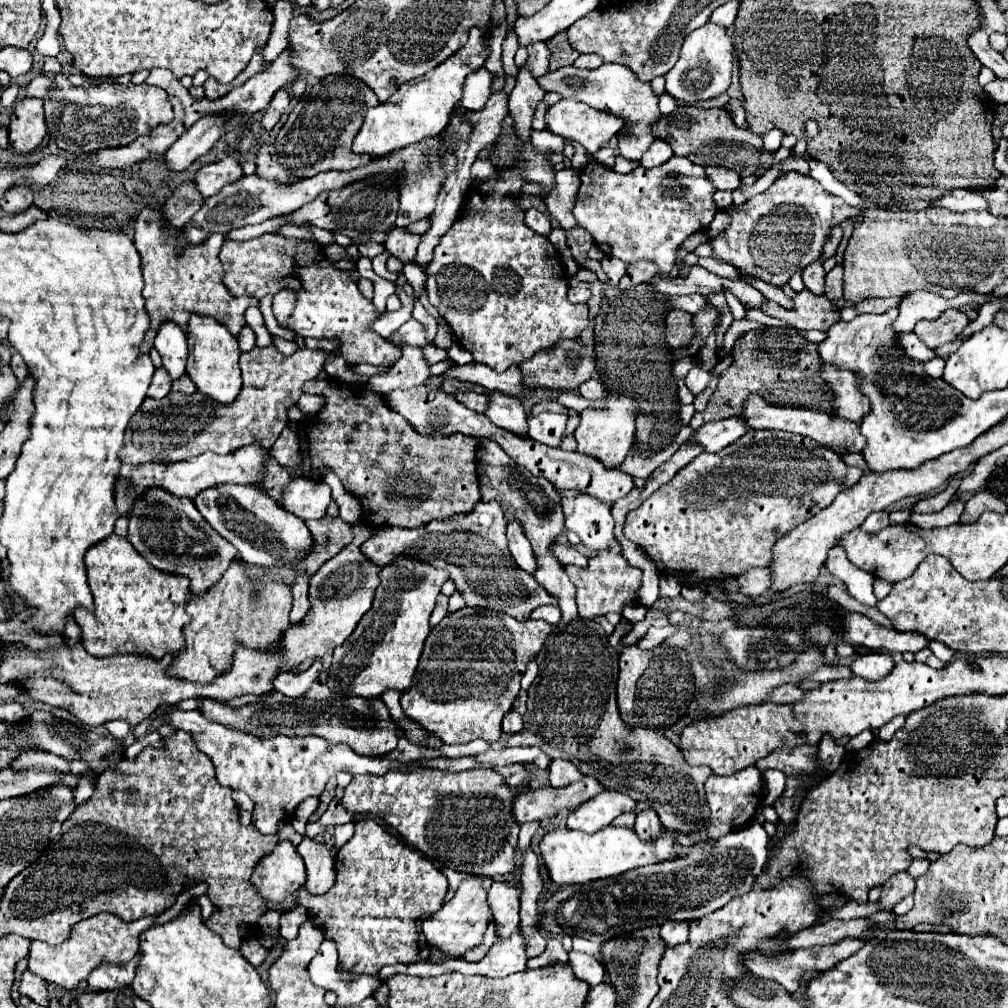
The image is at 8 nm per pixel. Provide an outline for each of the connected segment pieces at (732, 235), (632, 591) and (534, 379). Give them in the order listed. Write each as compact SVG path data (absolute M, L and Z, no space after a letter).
M787 172L779 176L763 194L757 194L741 206L731 206L729 214L731 226L723 236L711 240L713 258L721 258L745 274L781 288L797 270L803 270L821 256L823 242L829 236L831 226L865 214L865 210L853 206L849 210L841 198L829 194L811 176Z
M605 550L597 552L589 558L587 568L577 566L563 566L565 574L577 588L577 610L579 616L585 620L595 620L599 616L605 616L607 612L621 614L625 606L637 604L637 590L641 588L641 570L627 564L625 556L617 550Z
M559 340L553 348L541 350L531 360L519 364L519 368L523 372L523 382L529 388L575 390L595 374L597 362L595 362L593 356L589 356L587 346L583 346L579 340Z

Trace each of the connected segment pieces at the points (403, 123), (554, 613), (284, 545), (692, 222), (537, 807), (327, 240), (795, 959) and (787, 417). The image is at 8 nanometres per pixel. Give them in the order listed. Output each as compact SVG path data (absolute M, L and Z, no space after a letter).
M471 28L469 40L461 50L457 50L453 56L449 56L445 62L441 62L427 74L403 84L387 102L375 108L369 108L369 112L365 114L365 124L361 126L361 132L355 136L353 152L381 158L413 142L419 142L427 136L437 136L439 132L443 132L443 128L449 122L449 112L461 106L459 100L461 100L465 76L481 68L485 64L485 58L489 56L487 42L485 40L481 42L483 34L485 32L481 28Z
M543 604L531 612L531 618L541 618L547 620L549 624L557 624L561 618L561 610L555 604Z
M219 484L217 488L199 492L193 502L211 528L231 542L239 550L239 556L249 564L259 564L263 568L289 568L289 562L295 560L297 550L313 544L305 522L297 520L291 512L285 512L257 484Z
M679 156L657 168L635 168L629 174L619 174L593 160L581 172L581 188L571 212L605 256L619 258L627 266L649 260L661 270L661 278L671 278L677 250L685 238L709 228L717 212L713 194L715 188L707 180L705 168Z
M585 776L583 780L569 784L561 790L555 788L529 790L527 794L517 796L513 804L513 814L519 824L533 822L533 820L541 822L545 818L553 818L561 812L581 806L583 802L591 800L599 792L603 792L603 788L601 784L597 784L597 778L593 776Z
M299 224L301 228L305 228L305 230L309 230L323 246L327 246L327 244L331 244L333 242L333 234L331 232L327 232L327 230L323 230L323 228L313 228L311 224Z
M873 930L865 932L863 936L859 938L845 938L843 942L831 946L831 948L809 948L809 950L795 950L795 952L789 952L789 954L781 954L777 958L767 958L759 952L755 954L749 954L745 956L745 964L749 966L749 970L759 976L759 978L767 978L767 980L775 980L779 982L787 992L795 992L799 990L799 980L805 972L817 972L817 970L825 970L825 968L833 968L839 960L845 960L847 956L855 954L861 946L863 946L863 938L871 938L873 936Z
M753 394L749 396L749 400L745 402L745 410L741 414L751 428L755 430L765 430L765 428L775 428L775 430L785 430L785 432L793 432L793 434L801 434L801 436L809 436L813 440L817 440L819 444L833 448L839 454L849 454L849 452L863 452L865 448L865 436L859 432L859 424L857 422L849 422L849 420L841 420L839 416L827 416L823 412L813 412L807 408L777 408L767 404L761 396Z

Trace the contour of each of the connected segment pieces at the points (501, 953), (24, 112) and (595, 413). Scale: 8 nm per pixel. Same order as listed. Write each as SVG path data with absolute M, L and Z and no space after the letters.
M515 932L509 940L497 940L487 956L475 964L475 974L485 974L491 978L505 978L521 970L527 970L527 956L525 942L519 932Z
M23 98L15 104L9 124L9 142L19 154L33 152L47 136L43 100Z
M607 392L603 402L605 402L603 408L585 408L581 412L581 424L575 430L575 440L577 440L577 452L595 456L607 468L613 468L619 466L631 452L635 440L635 424L639 418L639 402L629 396L611 392Z

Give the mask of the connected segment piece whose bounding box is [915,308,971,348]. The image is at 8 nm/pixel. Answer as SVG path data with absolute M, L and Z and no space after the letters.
M947 308L939 318L935 320L921 320L915 326L915 334L929 346L929 348L937 348L943 346L947 342L951 342L953 338L957 338L965 326L971 320L967 318L965 312L961 312L959 308Z

